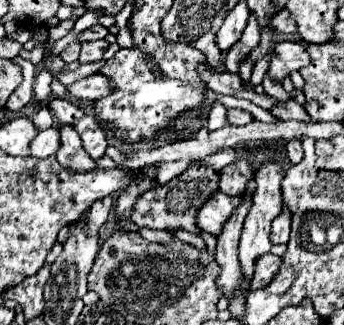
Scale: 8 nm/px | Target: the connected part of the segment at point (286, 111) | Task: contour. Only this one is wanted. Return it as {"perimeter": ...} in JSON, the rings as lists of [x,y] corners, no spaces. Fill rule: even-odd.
{"perimeter":[[[288,99],[286,103],[278,103],[270,113],[272,113],[276,119],[280,119],[280,121],[288,121],[288,119],[310,121],[310,117],[308,117],[308,113],[304,111],[304,107],[298,105],[294,99]]]}

